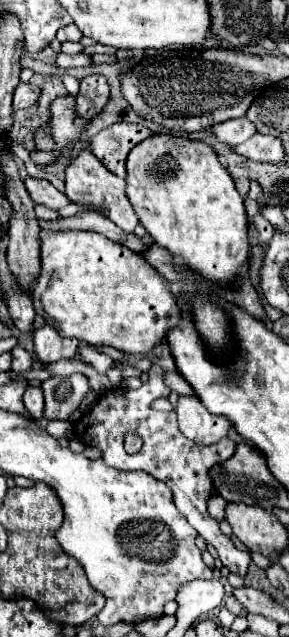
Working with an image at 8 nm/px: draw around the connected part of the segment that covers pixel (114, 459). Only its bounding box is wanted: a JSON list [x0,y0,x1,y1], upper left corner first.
[74,365,250,577]

